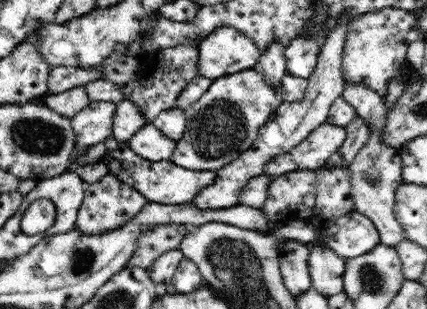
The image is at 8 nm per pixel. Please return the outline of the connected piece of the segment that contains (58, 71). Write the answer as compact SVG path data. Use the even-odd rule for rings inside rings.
M103 65L90 69L75 69L66 66L53 66L48 78L49 94L59 94L73 87L87 86L90 82L103 78Z

